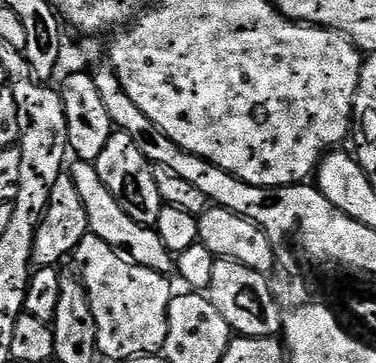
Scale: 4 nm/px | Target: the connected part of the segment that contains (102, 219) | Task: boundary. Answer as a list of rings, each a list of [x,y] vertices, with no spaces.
[[[75,159],[71,163],[70,173],[76,184],[76,190],[80,193],[80,198],[84,203],[84,212],[88,212],[91,234],[100,236],[100,240],[104,240],[104,244],[117,250],[129,262],[135,262],[136,265],[148,268],[157,274],[170,276],[175,273],[175,255],[164,248],[164,240],[160,240],[158,231],[153,226],[136,224],[136,220],[132,220],[132,216],[128,216],[128,212],[124,212],[124,208],[120,208],[116,198],[100,180],[99,173],[96,172],[93,163]]]

